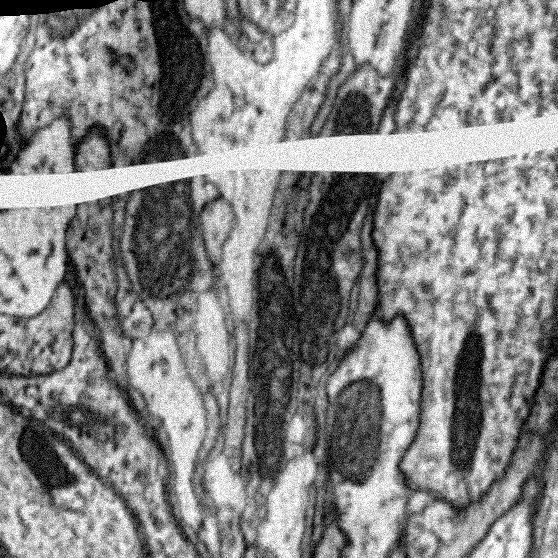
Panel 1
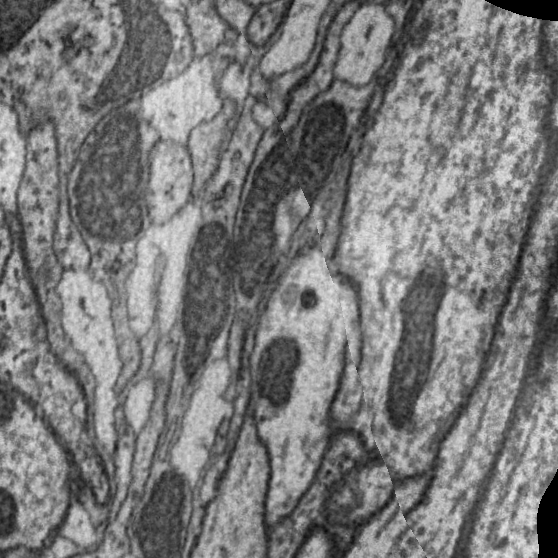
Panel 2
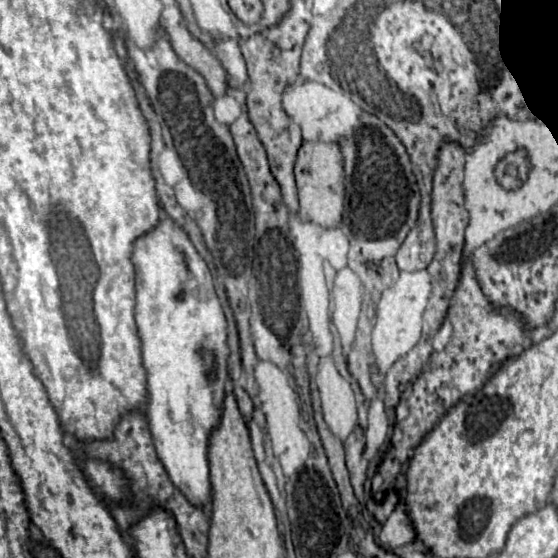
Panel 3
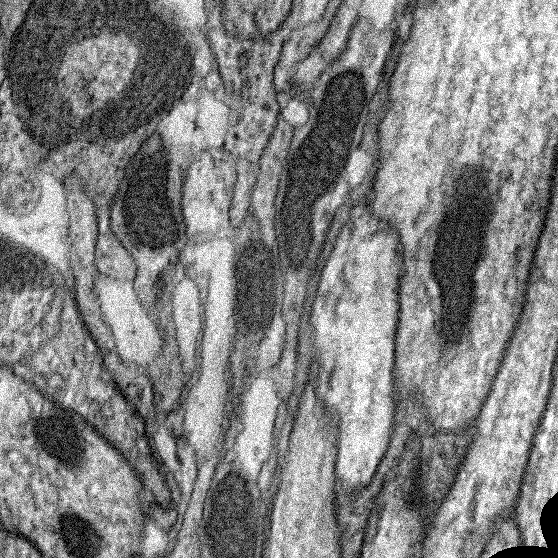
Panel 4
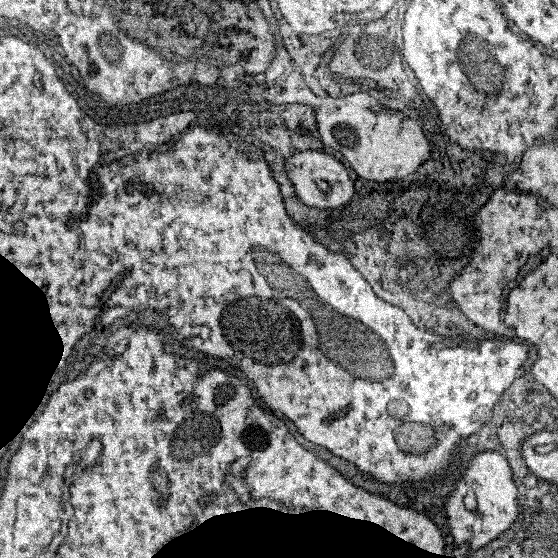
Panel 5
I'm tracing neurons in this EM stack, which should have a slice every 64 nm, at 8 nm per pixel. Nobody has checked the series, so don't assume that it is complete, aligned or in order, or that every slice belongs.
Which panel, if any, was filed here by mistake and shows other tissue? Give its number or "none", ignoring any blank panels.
5

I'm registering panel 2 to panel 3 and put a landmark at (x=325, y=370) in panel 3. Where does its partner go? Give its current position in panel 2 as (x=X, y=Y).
(x=159, y=369)

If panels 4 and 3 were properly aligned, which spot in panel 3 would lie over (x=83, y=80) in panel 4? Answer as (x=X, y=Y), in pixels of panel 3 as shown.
(x=437, y=65)

